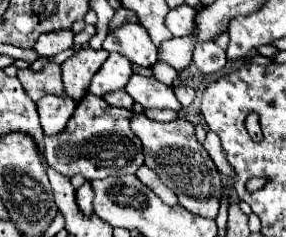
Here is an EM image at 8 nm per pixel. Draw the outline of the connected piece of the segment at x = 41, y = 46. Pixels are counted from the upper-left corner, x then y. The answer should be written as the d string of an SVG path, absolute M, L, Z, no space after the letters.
M54 31L54 33L44 33L42 37L38 37L36 45L32 47L38 53L38 59L42 57L54 57L64 49L72 47L72 37L74 33L68 31Z

